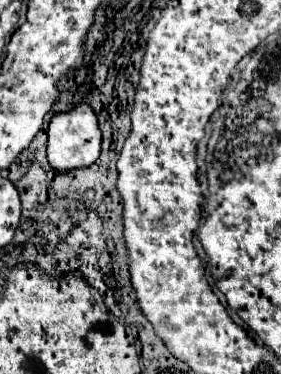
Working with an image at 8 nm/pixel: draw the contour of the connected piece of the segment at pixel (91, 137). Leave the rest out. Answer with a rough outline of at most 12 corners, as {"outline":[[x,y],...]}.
{"outline":[[90,105],[56,113],[48,161],[56,171],[92,165],[102,133]]}

